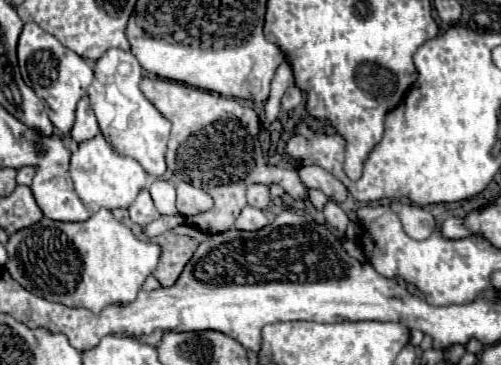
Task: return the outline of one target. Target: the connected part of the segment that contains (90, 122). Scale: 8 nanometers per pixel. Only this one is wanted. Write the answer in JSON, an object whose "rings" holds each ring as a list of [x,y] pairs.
{"rings":[[[81,97],[81,101],[77,103],[77,119],[75,119],[75,125],[71,129],[71,137],[81,143],[81,141],[87,141],[91,137],[95,137],[99,133],[99,125],[97,125],[97,119],[93,115],[93,109],[89,105],[89,97]]]}

